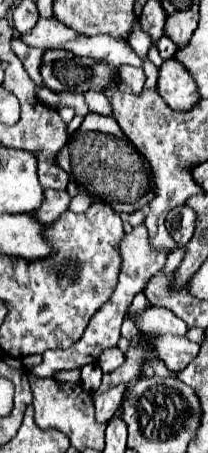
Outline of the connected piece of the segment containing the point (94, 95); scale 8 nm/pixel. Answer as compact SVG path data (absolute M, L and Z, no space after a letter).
M87 91L85 93L85 103L89 107L89 111L99 113L99 115L111 115L111 105L109 105L109 97L101 91Z

